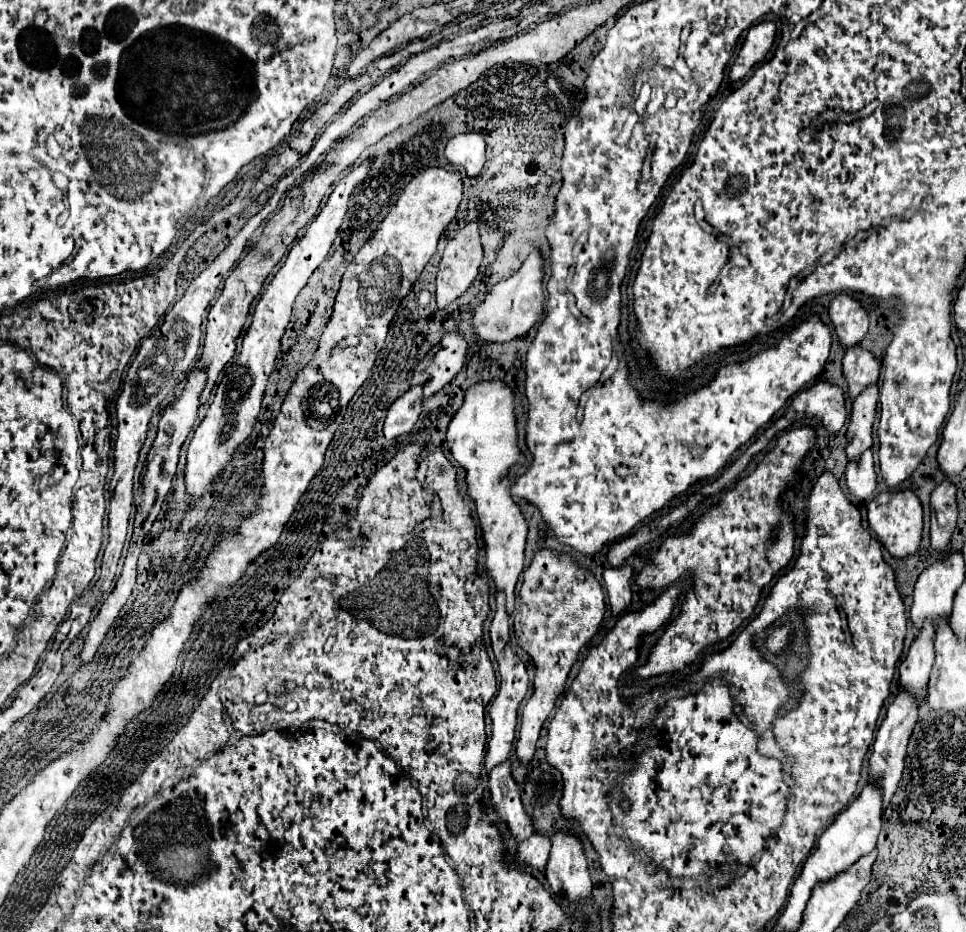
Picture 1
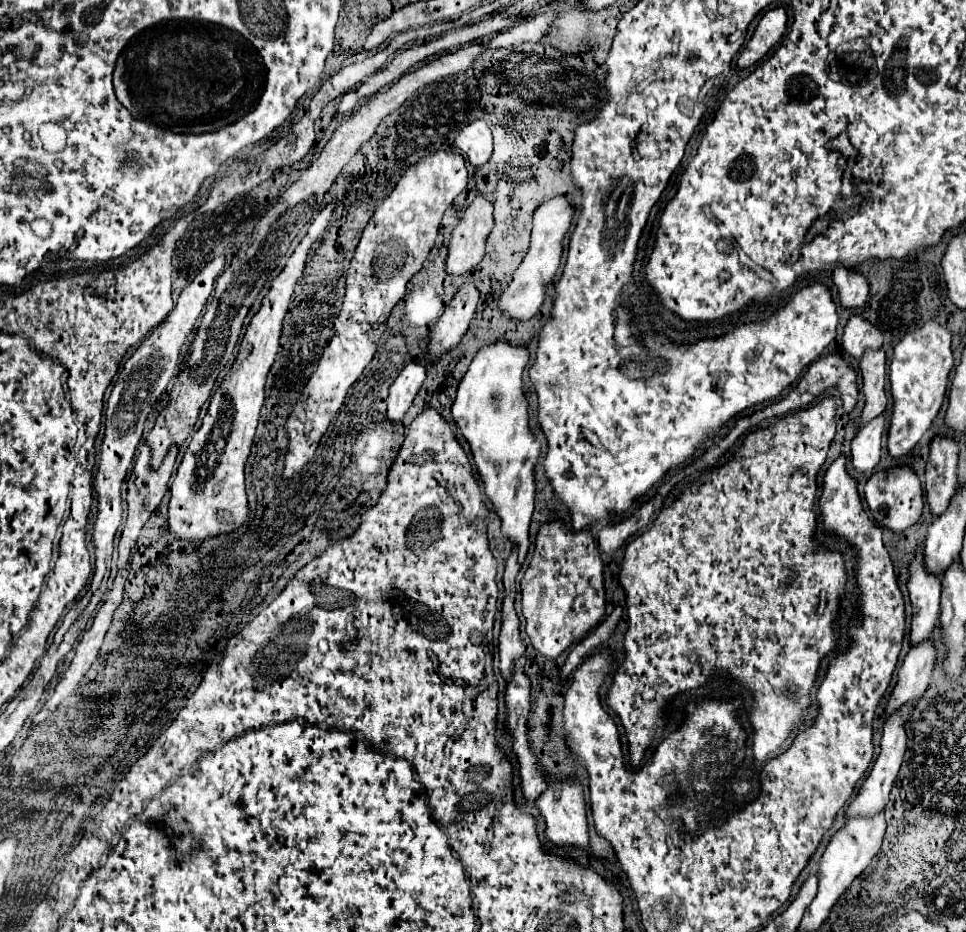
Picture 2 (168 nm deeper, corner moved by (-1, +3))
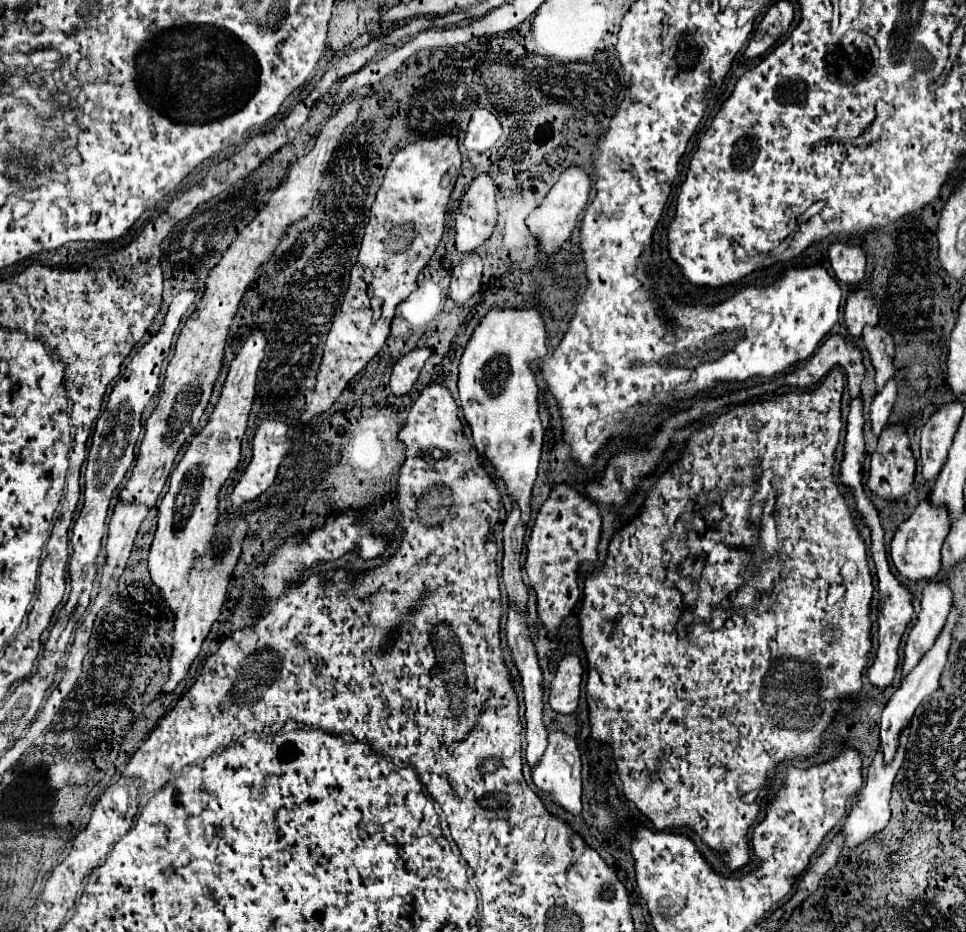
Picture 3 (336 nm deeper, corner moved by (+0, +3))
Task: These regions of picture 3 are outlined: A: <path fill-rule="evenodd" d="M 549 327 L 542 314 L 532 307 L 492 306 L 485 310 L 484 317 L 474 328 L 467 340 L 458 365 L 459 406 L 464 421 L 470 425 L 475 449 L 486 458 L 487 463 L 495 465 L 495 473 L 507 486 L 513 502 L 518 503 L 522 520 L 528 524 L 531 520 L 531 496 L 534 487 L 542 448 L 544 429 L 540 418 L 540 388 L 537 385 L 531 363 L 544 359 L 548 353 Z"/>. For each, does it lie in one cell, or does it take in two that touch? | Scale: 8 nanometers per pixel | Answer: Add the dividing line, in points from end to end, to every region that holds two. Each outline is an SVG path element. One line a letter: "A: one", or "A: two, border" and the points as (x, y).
A: one

